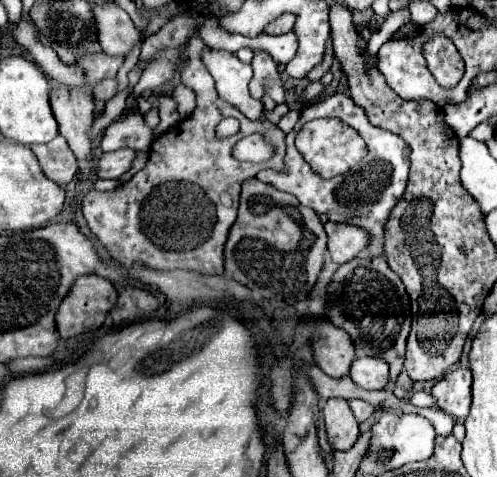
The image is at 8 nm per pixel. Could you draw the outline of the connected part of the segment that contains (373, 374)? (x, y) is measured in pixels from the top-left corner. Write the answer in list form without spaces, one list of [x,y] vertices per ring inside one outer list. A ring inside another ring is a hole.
[[[358,358],[352,362],[350,378],[360,388],[382,390],[390,380],[388,364],[382,358]]]

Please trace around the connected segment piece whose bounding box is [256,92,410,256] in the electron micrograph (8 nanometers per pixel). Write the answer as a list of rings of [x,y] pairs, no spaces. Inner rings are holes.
[[[336,92],[334,96],[314,104],[306,112],[302,112],[294,130],[290,134],[286,134],[286,158],[284,158],[284,162],[288,166],[288,172],[280,174],[280,172],[274,172],[274,170],[260,170],[256,174],[256,178],[260,178],[262,182],[272,184],[278,190],[294,194],[304,206],[312,208],[318,214],[326,214],[332,222],[346,222],[346,224],[362,228],[364,232],[370,234],[370,242],[368,242],[368,248],[366,248],[364,256],[380,256],[382,254],[380,238],[384,236],[384,226],[388,222],[388,216],[390,216],[392,208],[398,204],[400,196],[404,194],[406,182],[408,182],[410,148],[400,136],[372,126],[366,118],[364,110],[360,106],[356,106],[350,96]],[[314,118],[338,118],[344,124],[352,126],[364,138],[364,142],[368,144],[368,156],[366,156],[366,160],[362,160],[354,168],[354,172],[346,172],[342,176],[324,180],[324,178],[316,176],[310,166],[306,166],[304,158],[300,156],[300,152],[294,146],[294,138],[300,132],[302,124],[306,124]]]

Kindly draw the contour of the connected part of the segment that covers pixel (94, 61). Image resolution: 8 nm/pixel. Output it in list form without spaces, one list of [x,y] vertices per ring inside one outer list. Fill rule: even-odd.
[[[96,54],[96,56],[86,56],[80,60],[76,66],[86,70],[86,82],[96,84],[104,78],[116,78],[120,66],[124,64],[124,58],[114,58],[108,54]]]

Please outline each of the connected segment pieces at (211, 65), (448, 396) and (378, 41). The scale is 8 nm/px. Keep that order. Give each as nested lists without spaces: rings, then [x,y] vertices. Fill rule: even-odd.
[[[208,48],[202,56],[208,72],[216,80],[216,90],[222,100],[230,102],[250,120],[266,120],[262,116],[262,102],[254,100],[248,92],[248,82],[252,78],[250,64],[244,64],[236,54],[226,50]]]
[[[456,368],[438,380],[432,388],[438,408],[448,412],[454,420],[464,420],[470,412],[472,400],[472,372],[468,368]]]
[[[408,10],[392,12],[392,14],[384,20],[384,24],[380,26],[380,30],[374,32],[372,38],[368,40],[368,52],[370,52],[370,54],[376,54],[378,48],[380,48],[384,42],[390,40],[392,32],[396,32],[398,28],[402,28],[402,26],[408,24],[408,22],[410,22],[410,12],[408,12]]]

